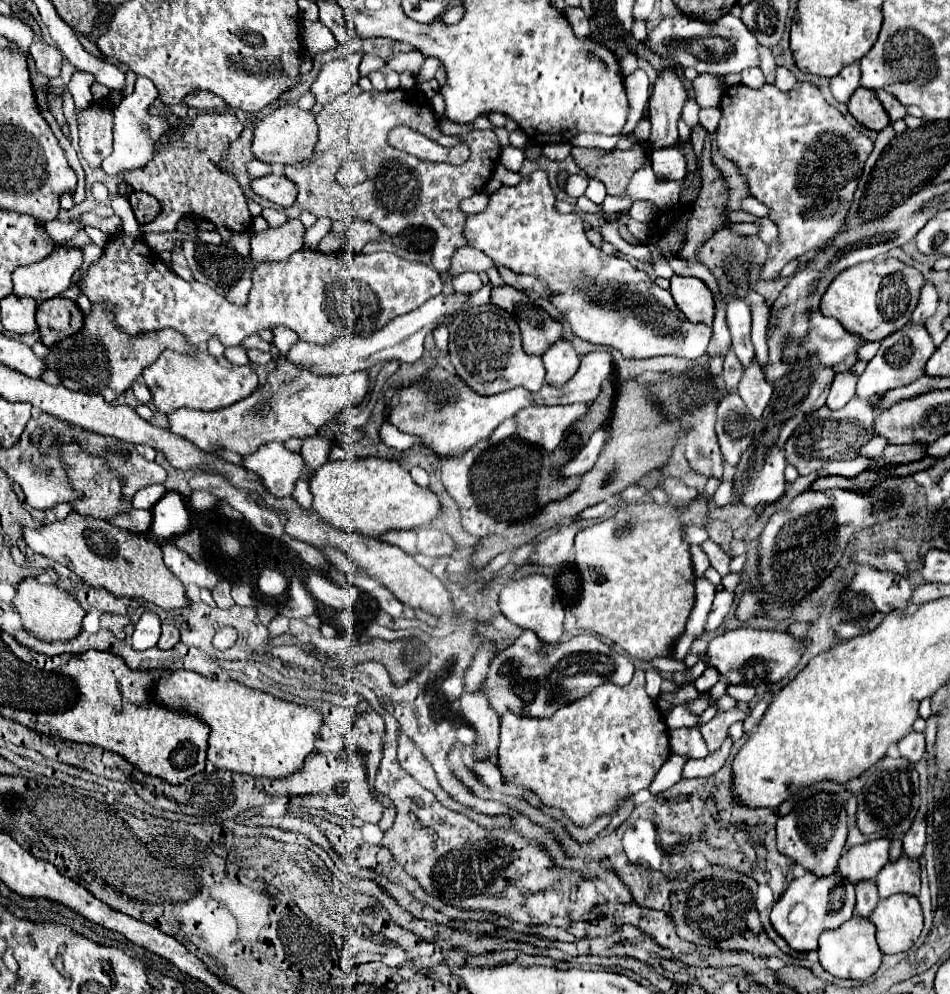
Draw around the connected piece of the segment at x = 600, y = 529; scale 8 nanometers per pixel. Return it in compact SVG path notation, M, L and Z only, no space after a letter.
M667 478L663 482L663 490L669 492L673 504L667 504L667 506L661 506L661 504L647 504L647 502L639 502L639 504L631 504L623 510L619 510L613 518L609 520L603 520L591 528L585 528L581 530L577 536L575 536L575 564L579 568L579 574L581 574L581 594L579 594L579 600L577 604L571 608L571 614L577 618L577 624L579 628L585 628L589 632L595 632L607 640L611 640L615 646L619 646L621 650L625 650L629 656L637 658L637 660L651 660L655 656L671 656L673 652L673 644L677 642L677 638L685 632L685 622L693 610L693 602L695 602L695 574L693 574L693 564L691 564L691 554L689 554L689 544L681 538L681 512L683 512L683 504L691 504L697 496L697 490L693 488L693 492L681 482L681 480L675 480L675 478Z

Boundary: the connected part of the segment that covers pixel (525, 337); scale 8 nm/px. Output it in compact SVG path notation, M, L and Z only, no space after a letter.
M513 286L493 288L491 302L503 310L509 310L517 318L523 350L527 354L543 356L547 348L563 338L563 324L551 318L523 290L517 290Z

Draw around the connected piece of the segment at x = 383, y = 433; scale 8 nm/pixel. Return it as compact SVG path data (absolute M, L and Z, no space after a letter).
M383 422L383 426L379 428L379 438L381 438L383 444L399 450L399 430L397 430L393 424Z

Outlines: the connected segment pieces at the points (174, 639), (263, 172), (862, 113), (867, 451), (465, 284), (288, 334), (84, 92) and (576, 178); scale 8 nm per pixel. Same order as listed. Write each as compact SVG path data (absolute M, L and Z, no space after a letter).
M163 624L163 634L161 634L159 642L157 642L157 648L169 650L169 648L173 648L177 642L179 642L179 632L177 632L177 628L175 628L173 624Z
M251 160L251 162L247 162L247 172L249 172L249 176L253 176L253 178L261 178L261 176L267 176L269 172L273 172L273 166L263 164L263 162L259 162L259 160Z
M859 86L853 92L853 96L847 102L847 106L849 106L849 112L853 114L853 118L859 124L863 124L865 128L869 128L869 130L879 132L885 126L889 126L889 122L891 122L889 116L887 116L887 112L885 112L885 108L881 106L875 90Z
M871 438L857 450L857 456L879 456L885 446L887 446L887 442L883 438Z
M463 272L463 274L457 274L453 278L453 286L457 292L469 292L469 294L475 294L483 282L481 282L481 276L479 272Z
M284 326L272 329L272 333L273 343L277 346L281 354L286 354L287 350L299 340L296 332Z
M75 72L71 82L67 84L67 90L73 94L73 100L79 112L87 110L93 104L93 96L89 92L91 84L93 84L93 76L87 72Z
M579 172L579 174L571 174L571 176L567 178L565 192L567 192L571 198L579 198L579 196L583 196L587 184L589 184L589 178L583 176L581 172Z

